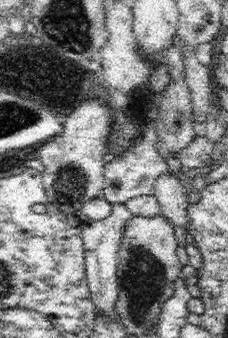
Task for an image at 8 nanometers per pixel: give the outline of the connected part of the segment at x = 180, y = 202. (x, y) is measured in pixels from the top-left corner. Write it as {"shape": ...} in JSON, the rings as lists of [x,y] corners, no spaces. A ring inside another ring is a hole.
{"shape":[[[172,173],[158,176],[154,182],[153,195],[158,199],[161,214],[164,215],[173,226],[183,226],[190,222],[190,215],[186,210],[187,189],[185,181],[172,175]]]}

